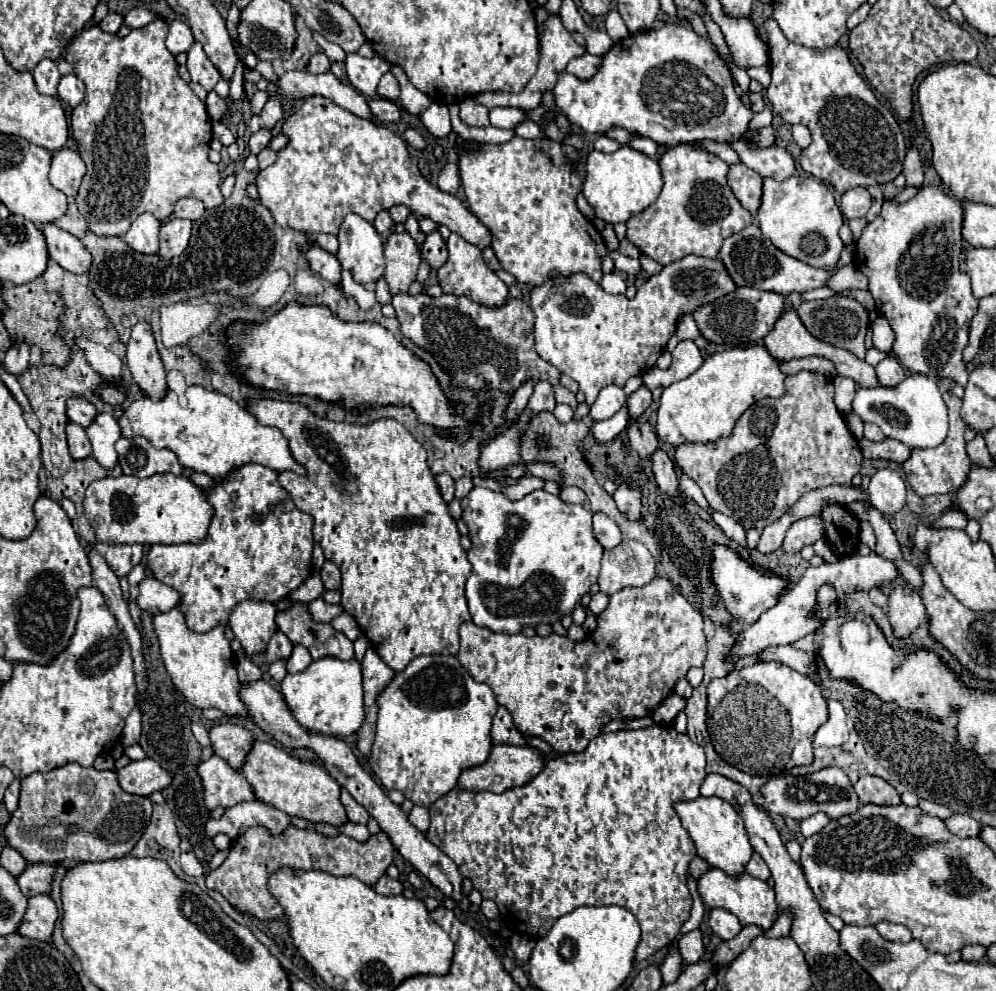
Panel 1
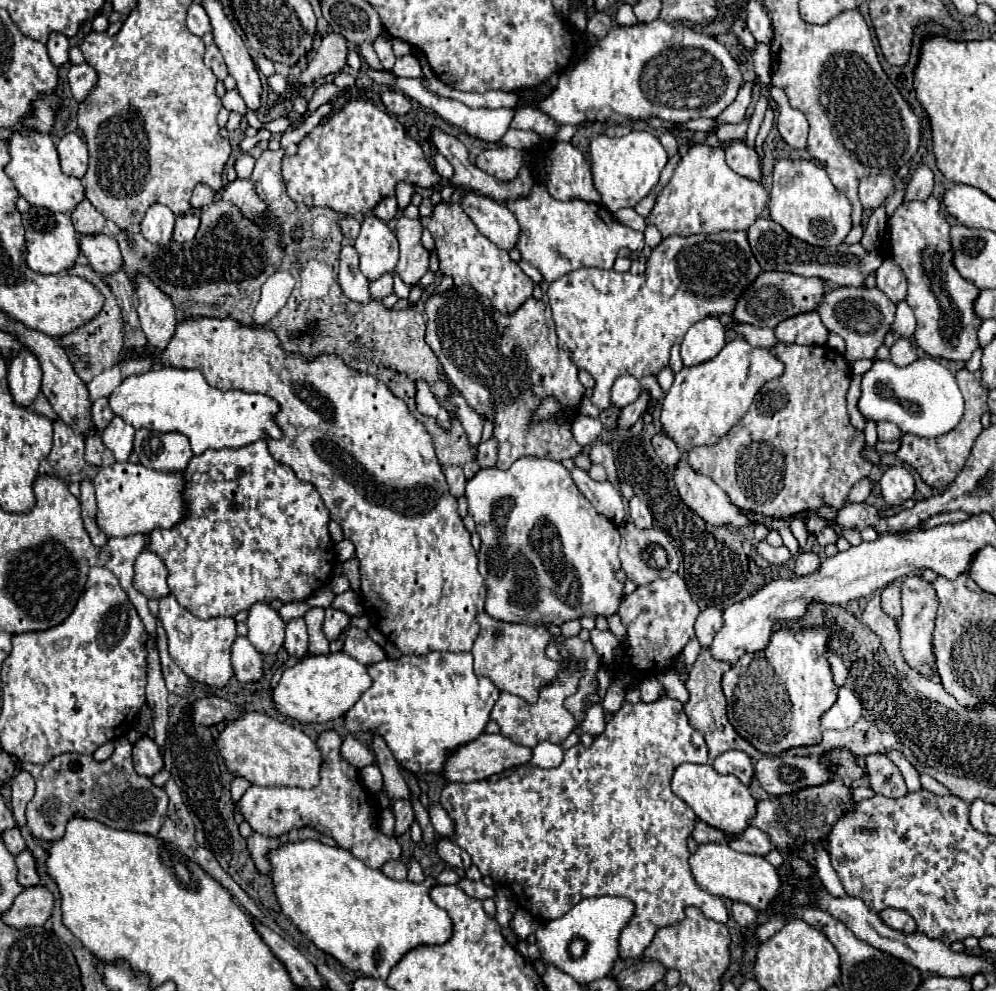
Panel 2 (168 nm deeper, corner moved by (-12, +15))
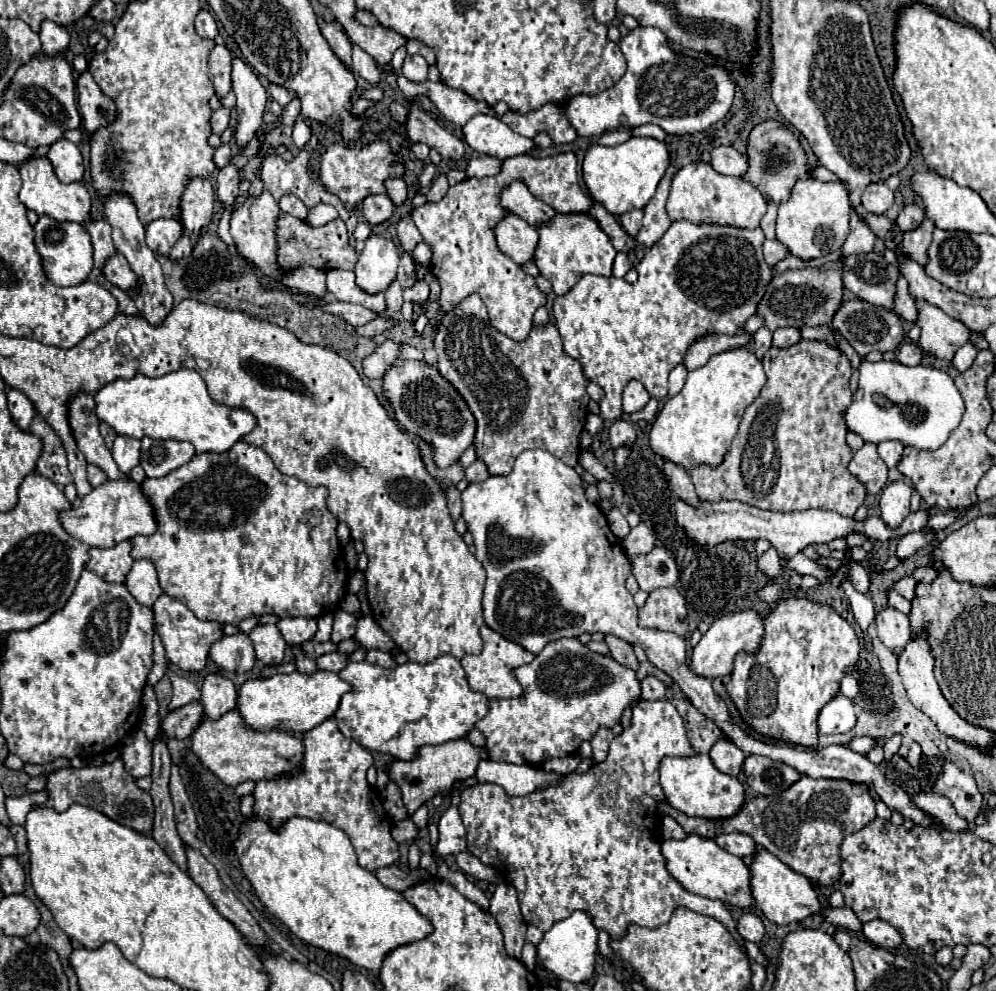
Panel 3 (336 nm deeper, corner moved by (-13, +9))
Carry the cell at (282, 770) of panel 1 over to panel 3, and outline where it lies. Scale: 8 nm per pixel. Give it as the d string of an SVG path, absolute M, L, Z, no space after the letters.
M230 710L218 720L204 716L190 736L190 750L200 758L202 766L216 774L224 784L234 788L246 780L258 782L284 774L294 774L298 770L298 764L302 762L304 744L300 742L300 738L288 732L256 732L250 726L244 726L236 710Z

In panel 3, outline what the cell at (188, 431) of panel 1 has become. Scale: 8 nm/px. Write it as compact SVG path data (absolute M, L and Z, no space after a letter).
M186 368L160 378L148 378L144 374L136 374L130 380L116 378L94 396L94 402L98 420L112 426L120 436L132 436L138 440L142 436L156 440L188 440L194 444L196 452L230 450L234 442L256 426L256 420L246 410L216 404L208 396L202 376L196 370Z

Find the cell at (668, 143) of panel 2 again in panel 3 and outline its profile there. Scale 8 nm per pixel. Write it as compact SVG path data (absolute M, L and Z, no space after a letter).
M670 164L668 172L664 174L664 178L658 184L656 194L644 206L644 226L638 232L636 240L642 246L646 246L646 248L650 248L652 244L656 244L664 236L664 232L670 228L670 224L672 224L664 206L666 206L666 198L668 198L668 190L670 190L670 182L672 182L674 172L676 172L676 168Z

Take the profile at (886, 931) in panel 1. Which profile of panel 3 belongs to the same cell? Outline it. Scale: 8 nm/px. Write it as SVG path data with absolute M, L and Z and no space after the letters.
M884 920L866 922L860 932L870 944L880 946L880 948L896 948L896 946L902 944L902 938L900 938L898 930L894 926L890 926L888 922L884 922Z

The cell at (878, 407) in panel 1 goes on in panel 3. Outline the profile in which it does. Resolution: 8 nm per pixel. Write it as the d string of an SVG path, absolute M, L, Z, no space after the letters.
M880 360L874 364L860 364L860 382L852 394L852 404L844 410L842 418L846 428L858 434L864 442L880 444L886 440L896 440L902 446L936 450L960 424L962 414L964 400L946 372L922 364L904 366L898 360Z

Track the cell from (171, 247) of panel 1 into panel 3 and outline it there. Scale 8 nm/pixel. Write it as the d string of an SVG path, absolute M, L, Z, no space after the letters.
M182 236L178 242L176 242L176 246L172 248L172 252L168 254L168 258L170 260L182 260L186 254L190 254L192 252L192 244L190 244L190 238L188 236Z

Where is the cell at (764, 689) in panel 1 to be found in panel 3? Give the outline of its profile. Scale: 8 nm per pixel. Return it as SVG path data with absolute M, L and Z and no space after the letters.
M808 598L778 600L764 618L760 648L734 658L728 696L756 732L812 748L818 744L818 712L838 694L840 680L858 660L858 650L856 632L830 606Z

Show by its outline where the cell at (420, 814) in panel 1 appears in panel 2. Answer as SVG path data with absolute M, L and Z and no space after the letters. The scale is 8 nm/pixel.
M431 804L429 818L431 818L431 824L433 824L433 828L435 828L435 832L439 836L443 836L443 838L449 838L451 836L451 832L453 832L451 818L447 816L447 812L439 804Z

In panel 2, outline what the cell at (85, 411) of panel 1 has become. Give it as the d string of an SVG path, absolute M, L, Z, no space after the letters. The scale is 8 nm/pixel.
M107 398L95 400L93 406L91 406L91 420L93 420L95 428L97 428L99 432L105 430L105 426L111 422L111 418L113 418L113 410L111 410L111 406L109 406L109 400L107 400Z

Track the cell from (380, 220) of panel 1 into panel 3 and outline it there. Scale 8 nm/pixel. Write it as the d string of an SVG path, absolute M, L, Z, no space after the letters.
M372 194L362 200L362 216L370 224L380 224L388 220L392 210L394 210L394 204L386 194Z

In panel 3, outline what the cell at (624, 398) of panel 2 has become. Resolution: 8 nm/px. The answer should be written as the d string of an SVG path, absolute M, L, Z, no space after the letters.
M632 380L632 382L624 388L624 394L622 394L622 410L624 410L626 414L638 412L638 410L642 410L642 408L648 404L648 400L650 400L648 390L646 390L640 382Z

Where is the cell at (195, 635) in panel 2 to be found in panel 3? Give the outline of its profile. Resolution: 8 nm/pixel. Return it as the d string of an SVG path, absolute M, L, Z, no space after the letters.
M162 594L154 606L154 620L156 620L156 632L164 644L166 650L166 658L180 666L182 670L202 670L206 666L206 658L208 658L208 646L212 642L216 642L216 638L222 638L222 626L216 622L206 622L206 620L198 620L180 600Z

